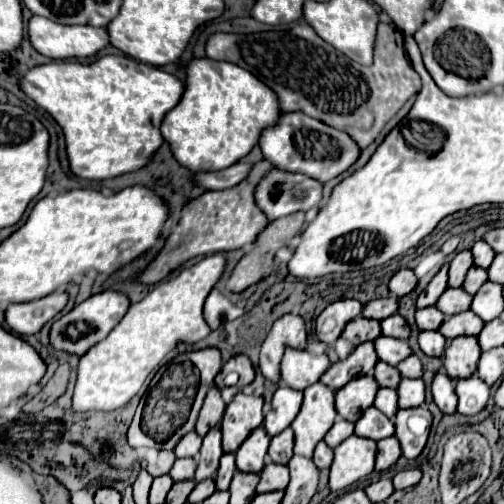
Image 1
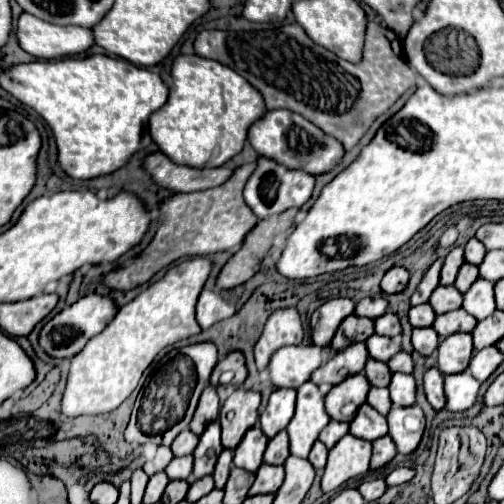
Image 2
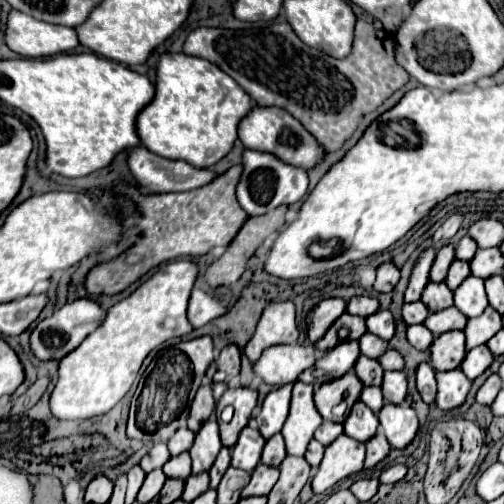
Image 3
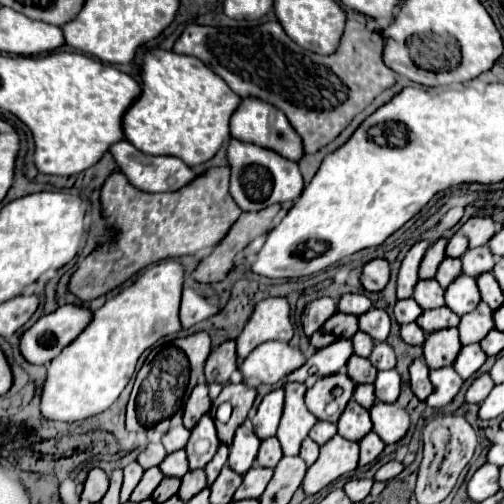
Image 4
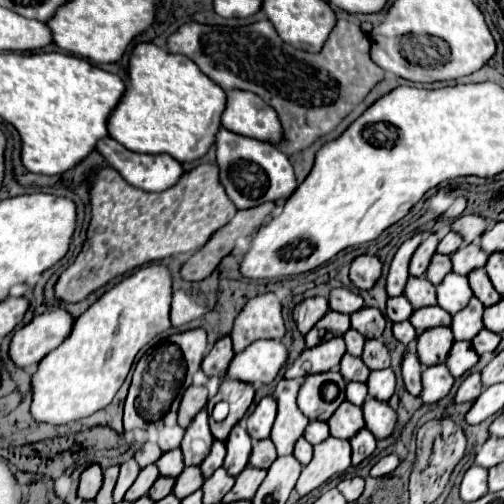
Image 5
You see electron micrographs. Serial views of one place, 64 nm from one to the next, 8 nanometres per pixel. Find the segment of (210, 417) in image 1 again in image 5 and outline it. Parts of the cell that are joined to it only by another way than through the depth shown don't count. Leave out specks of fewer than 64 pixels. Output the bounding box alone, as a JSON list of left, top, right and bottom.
[178,386,208,428]

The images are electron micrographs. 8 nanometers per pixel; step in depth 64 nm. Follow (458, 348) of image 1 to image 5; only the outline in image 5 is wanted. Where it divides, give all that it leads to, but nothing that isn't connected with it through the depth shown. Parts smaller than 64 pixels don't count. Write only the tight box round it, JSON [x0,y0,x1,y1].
[416,326,454,366]

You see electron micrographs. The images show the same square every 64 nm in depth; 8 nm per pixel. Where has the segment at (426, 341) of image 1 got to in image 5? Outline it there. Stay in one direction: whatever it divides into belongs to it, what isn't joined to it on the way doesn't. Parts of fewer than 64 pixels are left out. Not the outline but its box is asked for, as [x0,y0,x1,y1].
[392,322,416,344]

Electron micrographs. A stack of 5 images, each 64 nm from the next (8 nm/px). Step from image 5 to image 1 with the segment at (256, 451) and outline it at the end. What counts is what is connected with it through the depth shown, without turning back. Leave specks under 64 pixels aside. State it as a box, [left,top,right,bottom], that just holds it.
[268,428,294,464]

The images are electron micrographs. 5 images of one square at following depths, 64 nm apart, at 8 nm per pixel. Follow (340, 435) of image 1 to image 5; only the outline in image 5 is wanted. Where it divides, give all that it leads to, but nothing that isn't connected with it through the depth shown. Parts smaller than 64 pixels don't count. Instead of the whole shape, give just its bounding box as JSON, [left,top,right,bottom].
[304,420,330,444]

